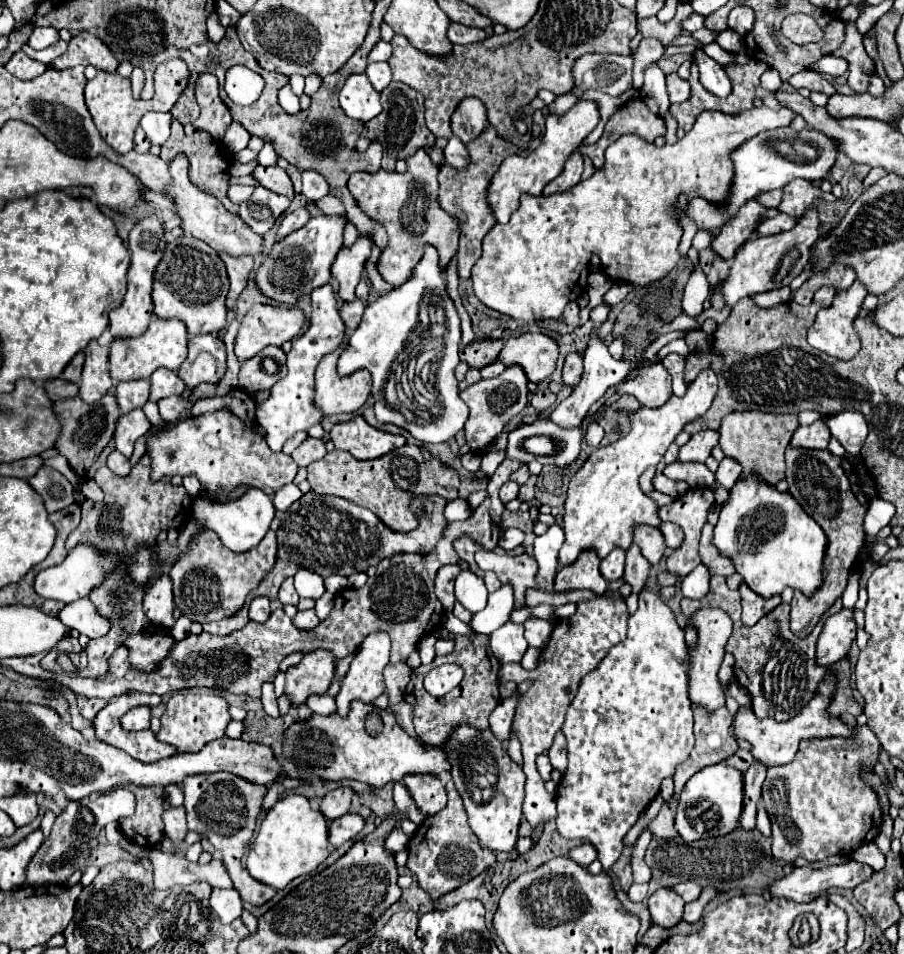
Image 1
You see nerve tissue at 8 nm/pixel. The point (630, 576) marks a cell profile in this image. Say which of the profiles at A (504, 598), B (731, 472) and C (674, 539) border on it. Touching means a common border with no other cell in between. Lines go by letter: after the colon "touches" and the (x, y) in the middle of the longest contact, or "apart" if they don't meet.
A: apart
B: apart
C: apart

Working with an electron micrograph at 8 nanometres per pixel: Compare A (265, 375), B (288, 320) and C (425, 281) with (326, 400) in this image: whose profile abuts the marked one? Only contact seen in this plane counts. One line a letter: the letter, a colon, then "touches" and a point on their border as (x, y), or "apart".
A: apart
B: apart
C: touches (353, 373)

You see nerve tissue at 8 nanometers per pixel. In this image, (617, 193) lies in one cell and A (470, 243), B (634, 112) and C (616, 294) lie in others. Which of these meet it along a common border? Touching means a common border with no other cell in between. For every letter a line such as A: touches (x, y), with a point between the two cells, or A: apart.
A: touches (481, 251)
B: touches (616, 140)
C: touches (625, 282)

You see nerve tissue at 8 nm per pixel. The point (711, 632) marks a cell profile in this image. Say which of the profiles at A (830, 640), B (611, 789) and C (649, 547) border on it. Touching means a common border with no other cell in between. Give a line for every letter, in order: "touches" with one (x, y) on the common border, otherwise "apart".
A: apart
B: touches (687, 676)
C: apart

